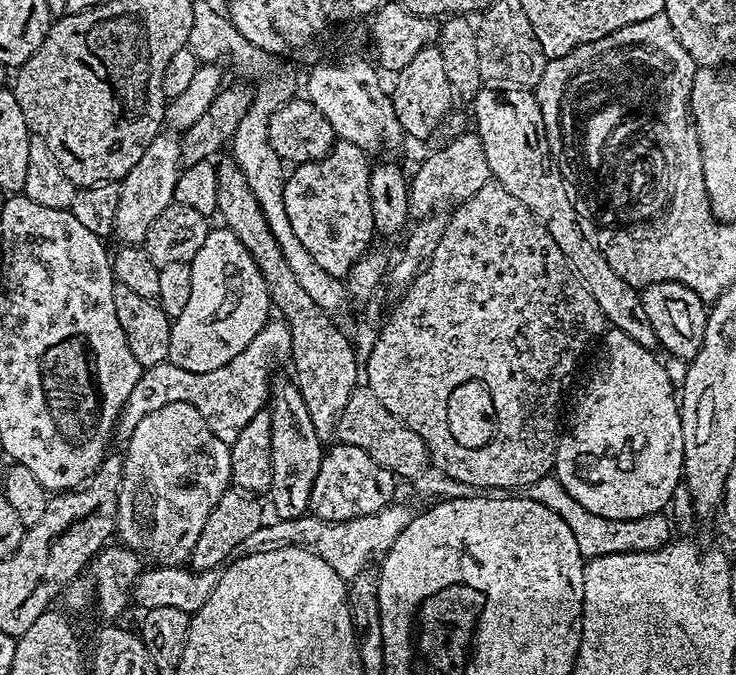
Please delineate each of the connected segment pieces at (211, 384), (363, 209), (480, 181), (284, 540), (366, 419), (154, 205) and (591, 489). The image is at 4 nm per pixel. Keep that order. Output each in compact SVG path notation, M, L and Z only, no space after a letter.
M276 318L265 324L264 329L257 334L254 342L238 354L226 366L218 366L218 370L210 370L206 374L194 374L190 370L182 370L182 366L174 366L170 363L150 366L143 369L134 386L130 390L130 398L124 403L120 417L116 419L114 429L115 439L126 442L134 434L134 426L146 418L146 414L154 414L154 410L162 410L162 406L174 402L186 402L194 406L206 418L206 426L222 442L231 446L242 434L242 426L254 418L254 414L265 411L266 401L270 396L270 379L268 375L275 370L276 364L289 359L290 356L290 333L288 325L283 319Z
M340 140L332 149L332 155L311 164L297 164L287 173L284 181L284 205L298 240L302 242L314 262L339 278L347 277L352 267L369 251L374 227L372 224L372 202L370 200L370 160L363 148L346 140Z
M468 130L452 139L446 146L432 153L418 168L415 176L409 181L409 192L411 194L411 213L418 218L431 215L438 209L447 207L448 202L453 204L468 200L491 181L492 175L488 168L488 163L481 150L481 138L475 131Z
M393 502L374 514L366 514L362 518L350 518L346 522L333 524L329 520L323 520L311 514L305 514L293 520L273 519L258 530L254 530L254 534L250 534L250 538L246 538L246 542L240 544L239 551L244 554L265 552L271 548L284 548L288 544L295 544L297 548L308 548L314 554L318 554L318 558L330 562L334 571L343 580L350 582L355 576L362 574L362 570L373 567L374 562L379 561L385 554L391 553L398 534L406 530L413 515L413 509L410 510L399 502Z
M357 386L350 394L338 418L336 436L339 443L358 446L358 450L366 450L366 454L370 454L370 458L374 458L378 466L390 470L392 475L401 481L415 481L417 476L430 467L426 442L422 442L422 438L414 434L414 430L410 430L406 422L390 414L390 410L386 410L386 406L378 402L378 394L374 394L374 390L367 386Z
M164 130L146 146L146 154L138 158L134 170L119 181L118 218L114 218L115 239L120 239L121 245L143 245L150 226L154 226L154 218L166 210L166 206L174 203L174 186L178 182L182 167L180 164L180 139L175 131Z
M609 327L602 337L604 343L604 361L600 368L596 368L584 380L580 393L576 396L576 405L572 408L572 425L567 425L566 434L561 435L556 445L556 466L554 475L560 480L561 486L569 492L573 498L590 510L591 514L598 514L610 519L638 519L647 515L663 513L666 506L672 500L676 487L681 487L684 474L684 439L682 438L682 418L680 417L680 405L677 400L677 389L672 389L672 380L668 377L666 369L660 365L660 360L653 349L643 348L634 338L630 338L622 330Z

